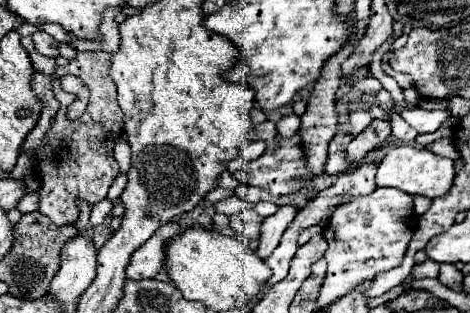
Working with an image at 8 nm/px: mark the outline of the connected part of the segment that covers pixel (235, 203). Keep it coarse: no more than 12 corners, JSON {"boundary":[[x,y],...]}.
{"boundary":[[237,194],[215,204],[215,210],[231,216],[249,210],[251,204],[243,202]]}

